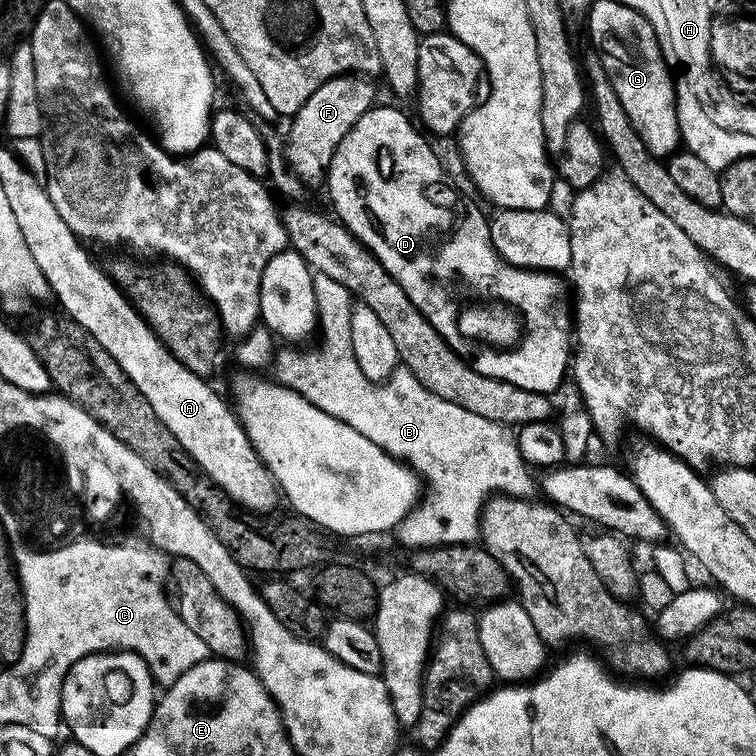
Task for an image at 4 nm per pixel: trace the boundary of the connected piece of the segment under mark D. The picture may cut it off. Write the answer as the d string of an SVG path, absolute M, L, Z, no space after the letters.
M373 106L366 114L362 114L362 118L358 118L356 125L351 128L350 134L346 134L346 138L342 138L342 142L336 147L336 153L328 167L326 177L328 196L332 199L333 206L336 207L335 219L372 252L374 258L389 272L390 277L398 282L399 286L402 286L406 297L410 298L410 302L425 316L430 326L478 374L512 383L516 387L521 387L522 390L547 394L557 391L565 383L566 373L570 368L570 292L566 284L566 289L564 289L564 284L560 281L561 277L555 272L538 272L527 268L516 268L505 262L492 244L489 217L487 215L484 217L483 210L474 201L467 200L452 185L452 180L444 173L444 168L440 165L435 150L428 145L427 138L429 139L429 137L415 123L412 125L408 121L408 116L402 109L380 107Z

